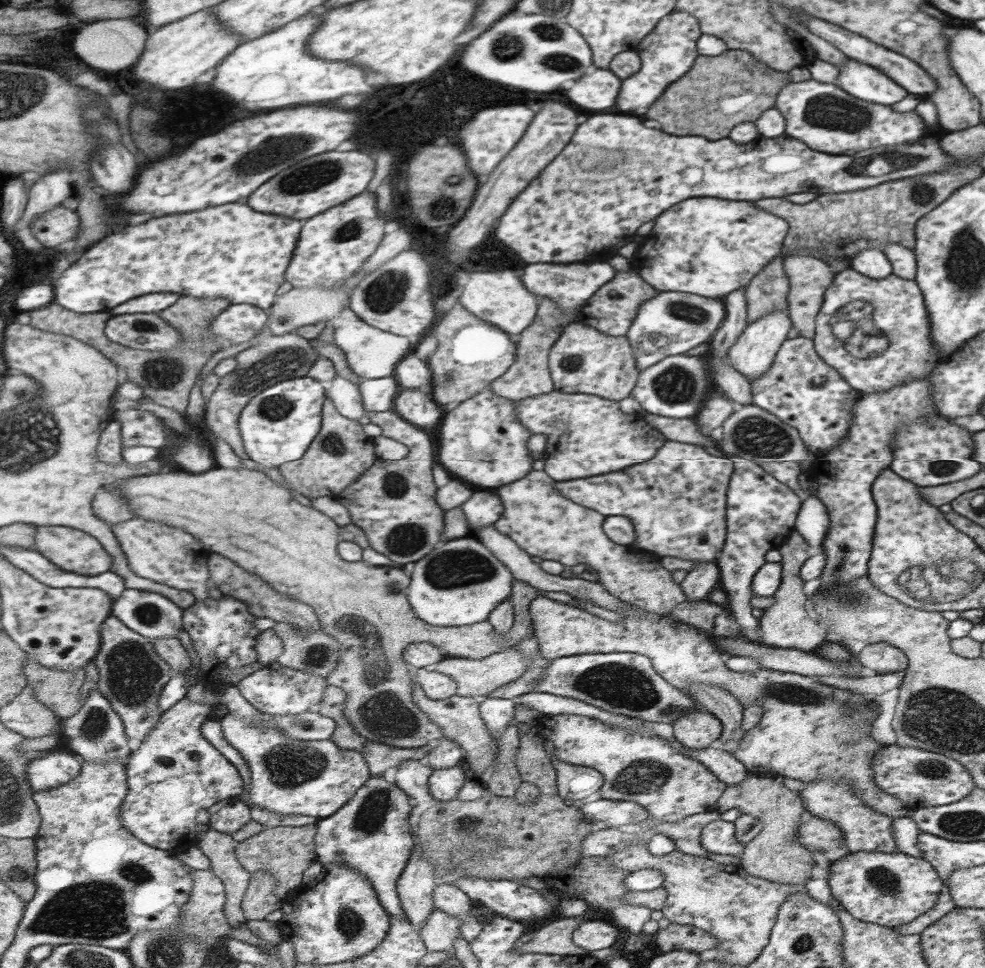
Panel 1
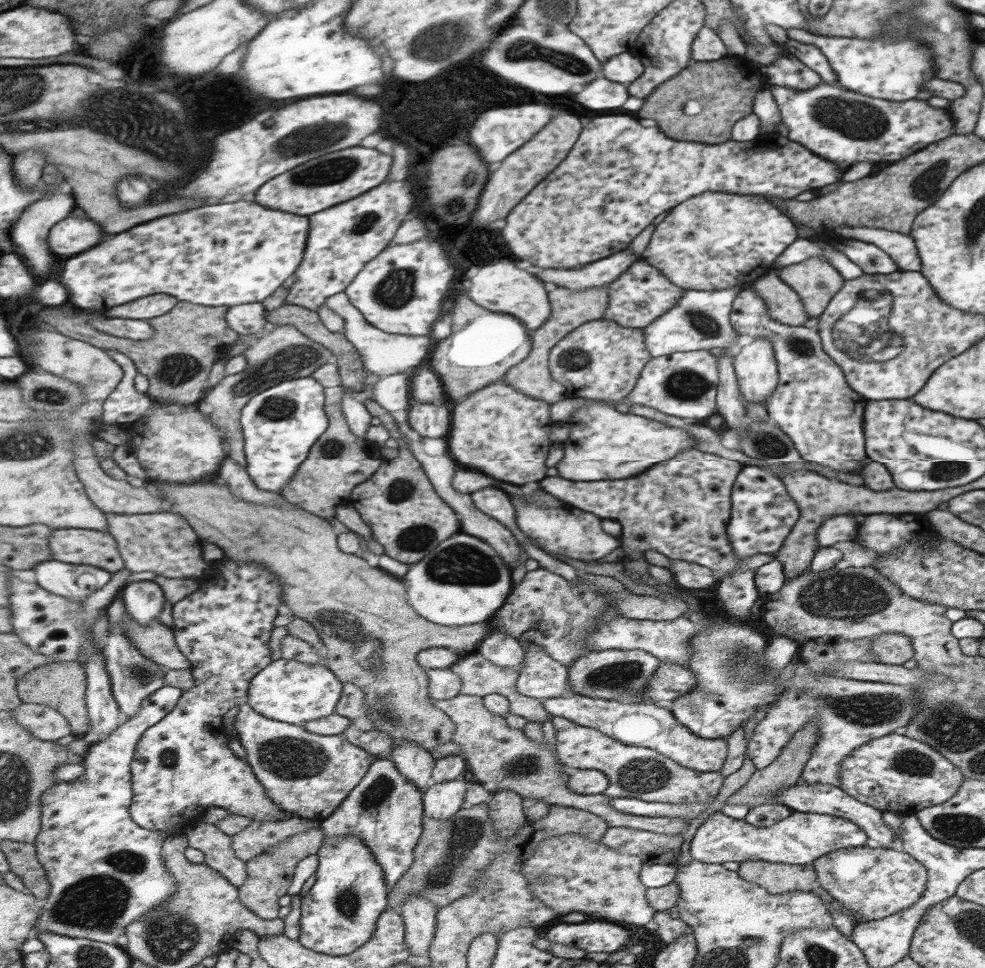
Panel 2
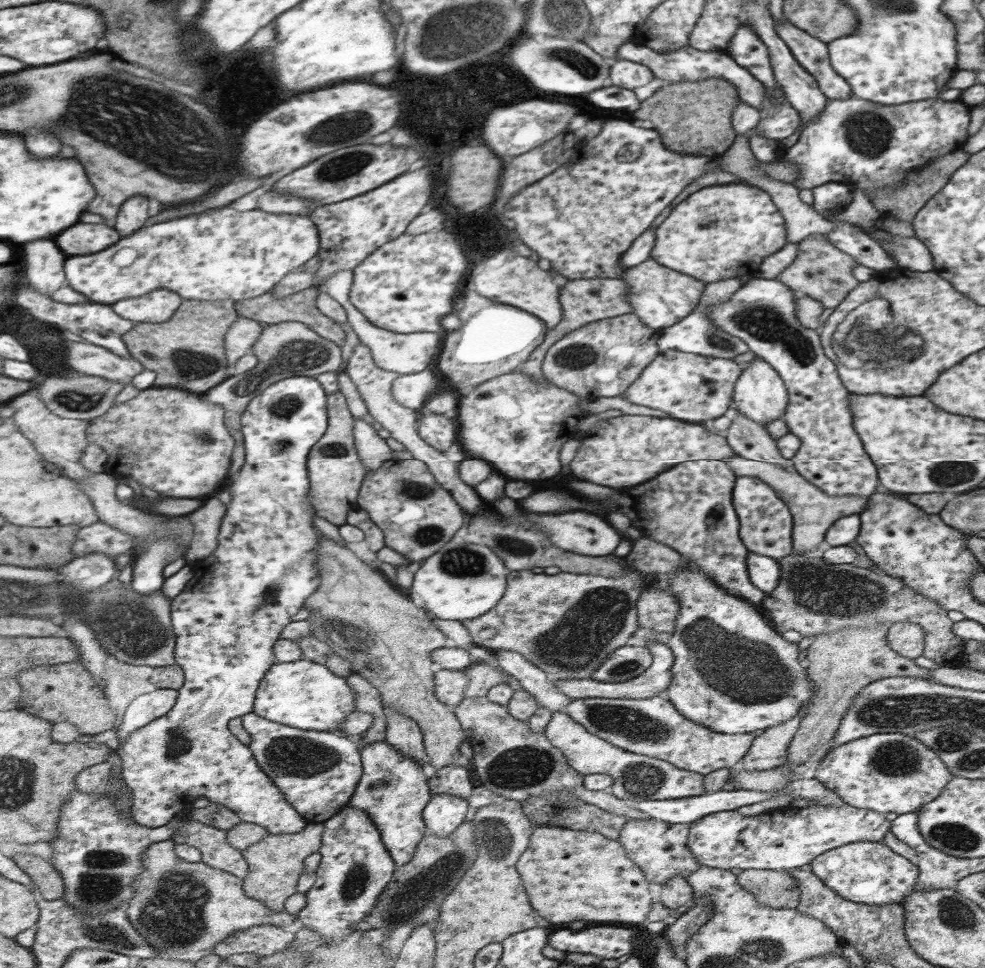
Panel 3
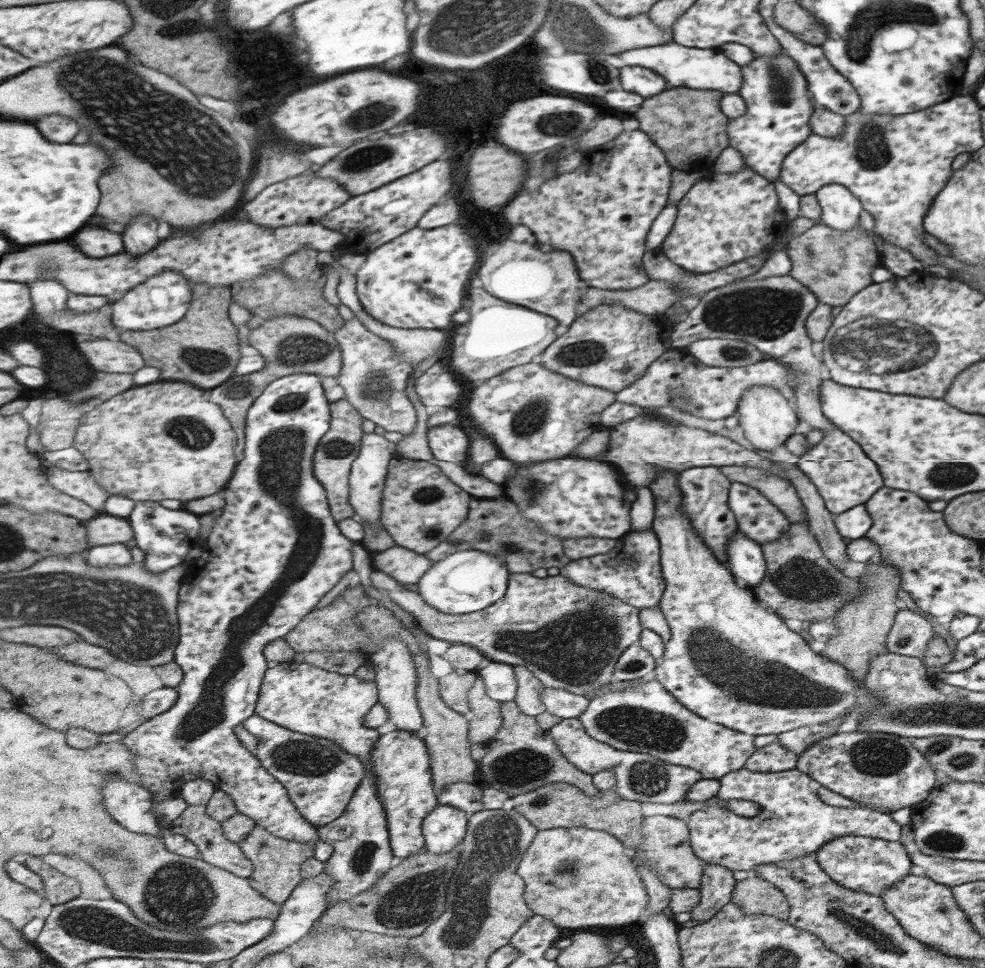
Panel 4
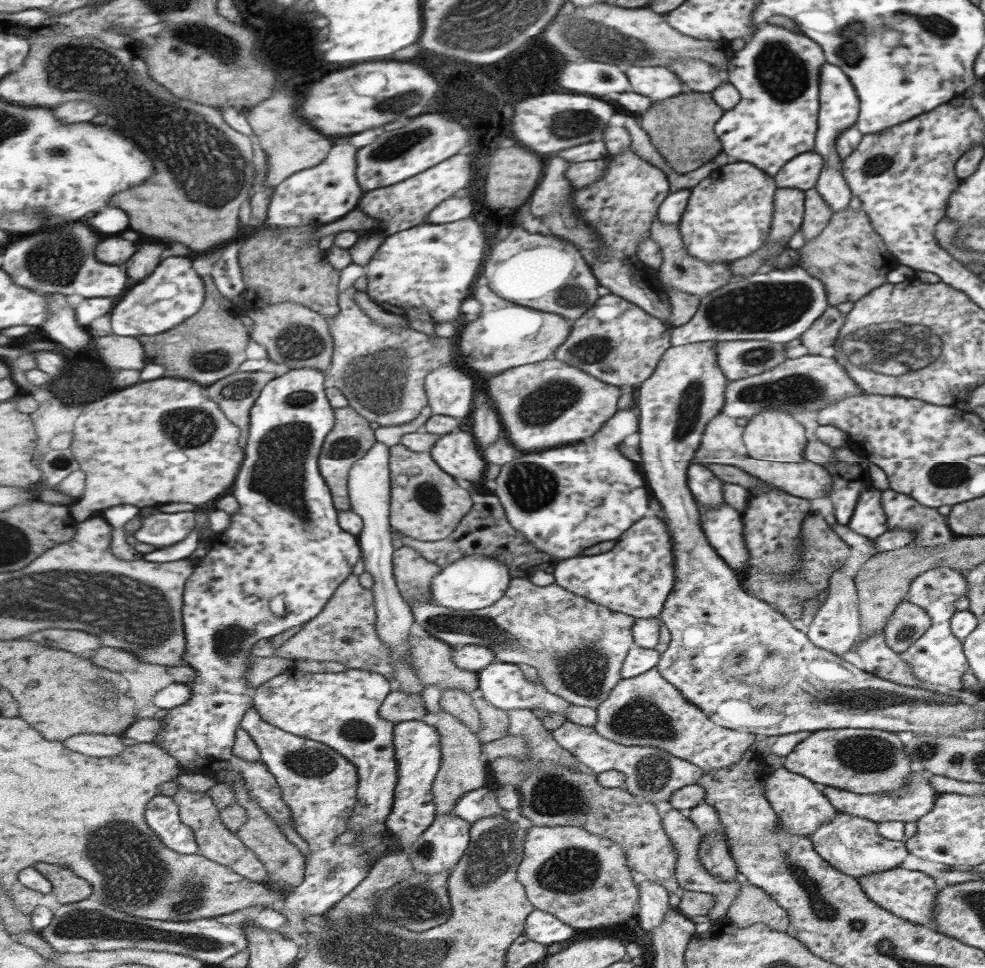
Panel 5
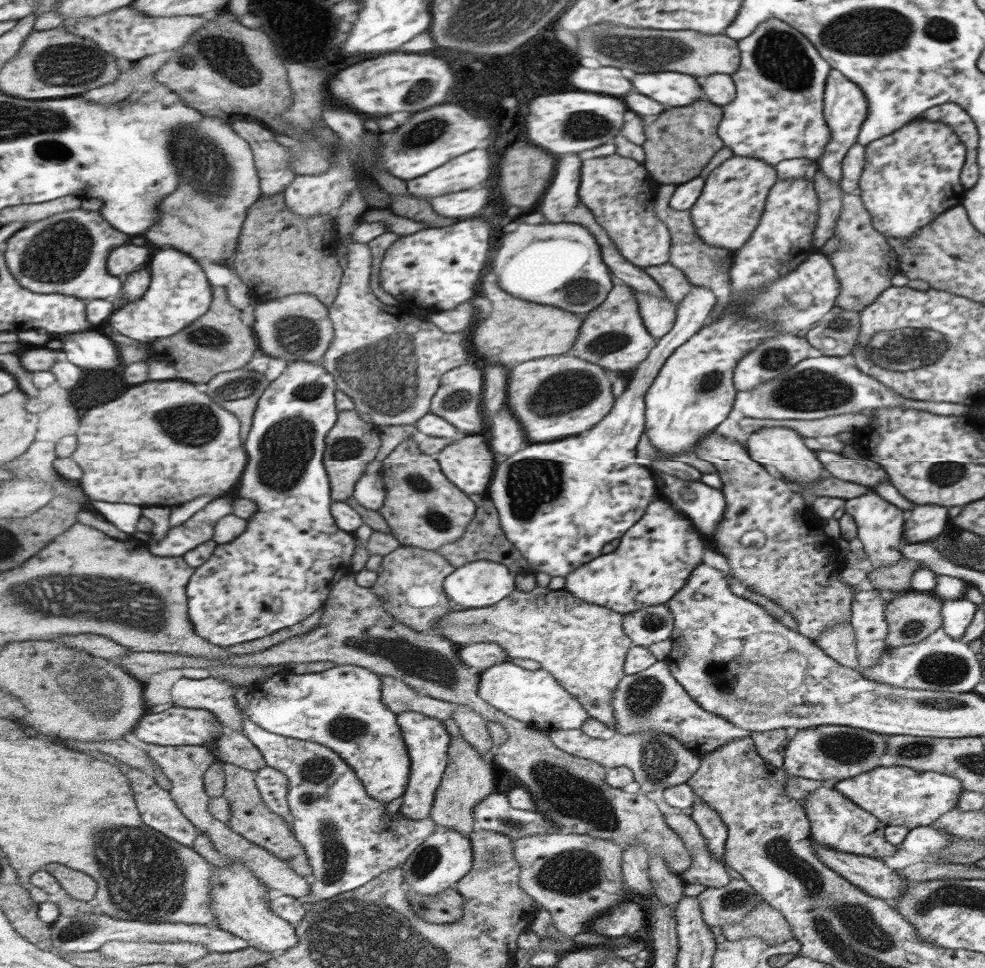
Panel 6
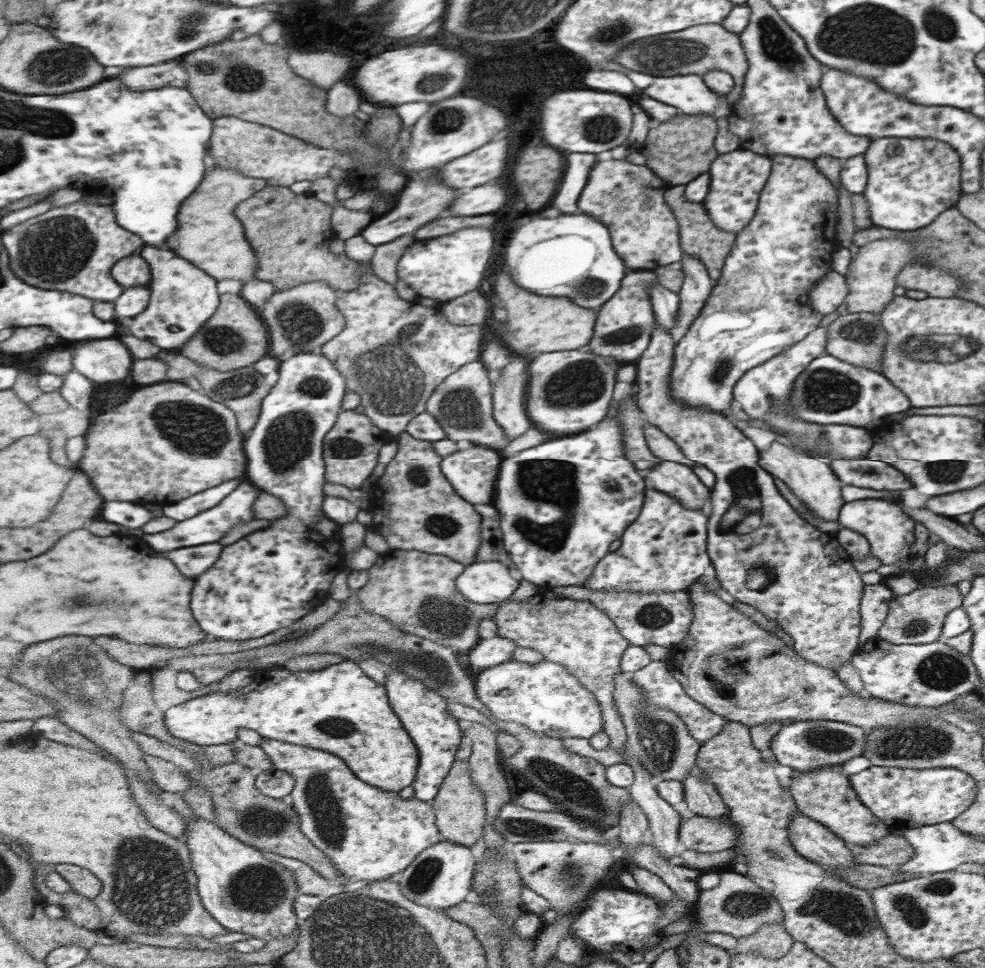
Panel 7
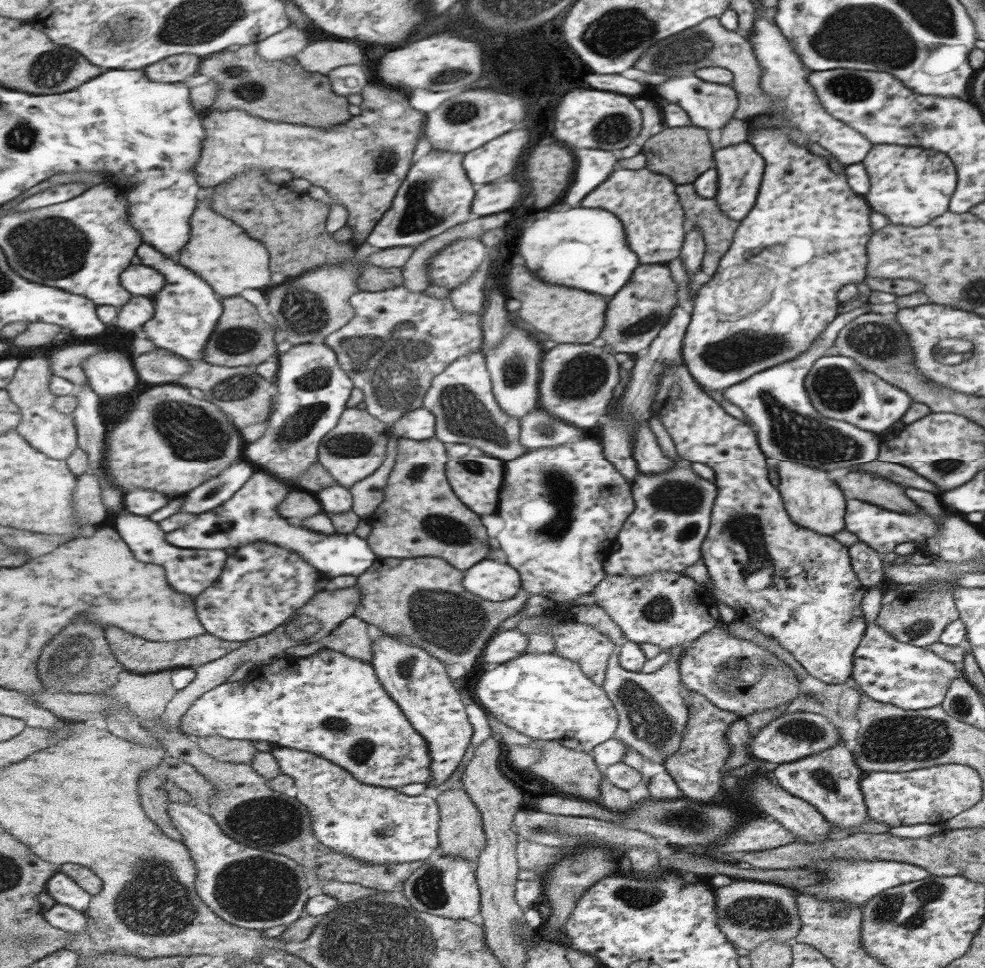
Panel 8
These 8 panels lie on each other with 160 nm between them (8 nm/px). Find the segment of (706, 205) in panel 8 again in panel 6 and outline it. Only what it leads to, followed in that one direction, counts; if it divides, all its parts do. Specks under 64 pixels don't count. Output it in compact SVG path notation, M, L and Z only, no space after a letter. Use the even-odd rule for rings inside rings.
M662 184L655 194L653 214L659 222L663 223L670 234L669 264L678 268L687 277L691 286L700 286L711 289L716 299L723 299L730 292L728 270L732 263L732 252L726 248L714 247L705 244L694 231L688 210L671 210L667 206L676 184Z

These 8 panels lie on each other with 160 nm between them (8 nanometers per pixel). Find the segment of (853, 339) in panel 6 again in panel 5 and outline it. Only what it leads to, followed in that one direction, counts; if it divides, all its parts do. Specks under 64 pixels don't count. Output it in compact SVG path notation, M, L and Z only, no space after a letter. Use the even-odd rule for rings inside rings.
M828 306L821 318L815 320L813 326L802 335L801 345L810 355L818 355L823 348L833 347L837 333L844 323L844 315L834 306Z

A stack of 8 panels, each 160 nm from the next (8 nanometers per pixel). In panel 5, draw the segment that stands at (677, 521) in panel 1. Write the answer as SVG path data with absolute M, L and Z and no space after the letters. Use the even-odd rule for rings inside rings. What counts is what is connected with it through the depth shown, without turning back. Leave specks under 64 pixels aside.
M690 463L686 468L686 483L697 505L712 509L724 502L722 481L705 464Z

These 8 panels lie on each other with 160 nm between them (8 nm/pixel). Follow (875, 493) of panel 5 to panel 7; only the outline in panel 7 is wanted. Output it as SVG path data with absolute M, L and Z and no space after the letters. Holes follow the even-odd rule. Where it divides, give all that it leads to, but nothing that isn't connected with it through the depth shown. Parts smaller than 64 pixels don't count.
M886 498L853 500L842 504L841 514L838 516L838 524L842 528L848 528L866 537L869 541L869 555L881 562L881 565L902 565L903 571L899 568L896 574L905 574L908 568L907 561L911 559L910 550L913 546L913 524L895 502Z

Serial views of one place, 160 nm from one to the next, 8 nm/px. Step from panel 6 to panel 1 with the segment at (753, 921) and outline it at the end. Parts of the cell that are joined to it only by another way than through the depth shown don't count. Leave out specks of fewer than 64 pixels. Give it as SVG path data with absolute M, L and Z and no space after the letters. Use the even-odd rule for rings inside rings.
M774 772L747 774L741 783L725 785L713 810L721 813L736 808L741 815L750 814L762 822L761 831L743 845L739 856L739 866L747 874L786 885L803 885L814 867L812 852L794 842L798 817L804 811L804 800L798 792L787 789L782 780L783 777Z

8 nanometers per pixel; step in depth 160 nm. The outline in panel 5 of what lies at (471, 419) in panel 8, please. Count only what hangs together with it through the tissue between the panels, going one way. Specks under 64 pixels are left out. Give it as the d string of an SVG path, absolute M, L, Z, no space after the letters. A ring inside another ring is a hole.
M451 365L434 370L426 378L426 389L435 415L454 416L466 427L473 398L473 380L467 372Z

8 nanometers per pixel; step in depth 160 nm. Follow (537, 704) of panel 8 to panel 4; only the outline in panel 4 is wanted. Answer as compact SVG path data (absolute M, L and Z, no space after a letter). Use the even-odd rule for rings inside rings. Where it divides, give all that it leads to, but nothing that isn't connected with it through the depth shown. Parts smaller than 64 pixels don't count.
M489 660L476 675L481 676L485 695L494 703L507 703L517 696L518 686L512 665ZM546 687L541 688L539 693L540 699L542 700L545 711L558 716L560 719L563 718L578 718L585 707L587 706L588 699L571 694L566 691L559 691L559 689L549 689Z

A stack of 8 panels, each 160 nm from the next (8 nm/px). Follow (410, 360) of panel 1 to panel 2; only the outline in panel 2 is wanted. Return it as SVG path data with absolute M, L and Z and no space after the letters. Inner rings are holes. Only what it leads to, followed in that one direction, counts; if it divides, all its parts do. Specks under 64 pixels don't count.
M429 368L413 370L412 396L429 404L443 405L447 402L444 384L437 372Z

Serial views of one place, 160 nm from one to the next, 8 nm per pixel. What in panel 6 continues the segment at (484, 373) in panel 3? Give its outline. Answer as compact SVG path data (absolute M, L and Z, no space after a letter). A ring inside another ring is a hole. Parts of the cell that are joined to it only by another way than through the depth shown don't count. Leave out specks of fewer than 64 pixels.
M484 273L484 278L485 280L480 284L481 296L487 298L491 312L487 314L487 318L473 322L475 328L471 334L471 344L475 344L475 354L481 360L491 365L499 364L509 368L527 360L564 355L574 347L583 316L556 306L531 304L519 298L513 298L503 288L499 288L499 282L494 273Z

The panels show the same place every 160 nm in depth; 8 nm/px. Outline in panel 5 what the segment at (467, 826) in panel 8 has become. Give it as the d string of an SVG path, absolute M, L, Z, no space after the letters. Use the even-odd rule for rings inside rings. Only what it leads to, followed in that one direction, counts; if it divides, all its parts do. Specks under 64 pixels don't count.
M440 707L441 711L437 714L438 721L434 724L442 736L442 768L435 779L433 791L434 801L438 808L438 814L451 814L462 796L470 790L481 788L485 782L485 774L467 774L467 772L485 772L485 762L479 760L479 742L475 740L473 732L467 730L467 725L453 716L450 712Z

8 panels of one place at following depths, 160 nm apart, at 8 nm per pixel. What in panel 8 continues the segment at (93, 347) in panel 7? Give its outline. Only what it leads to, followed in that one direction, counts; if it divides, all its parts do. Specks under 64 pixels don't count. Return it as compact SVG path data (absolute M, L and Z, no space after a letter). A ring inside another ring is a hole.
M107 350L87 360L84 367L92 389L101 398L115 398L133 392L139 376L129 356L119 350Z

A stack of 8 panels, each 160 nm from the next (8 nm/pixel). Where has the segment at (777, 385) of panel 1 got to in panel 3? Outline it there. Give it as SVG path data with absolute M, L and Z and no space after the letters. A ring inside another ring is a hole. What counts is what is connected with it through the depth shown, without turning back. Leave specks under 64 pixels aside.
M776 278L749 279L743 282L729 299L711 305L708 310L708 320L719 330L739 337L739 340L747 344L749 351L761 360L767 361L767 364L770 364L781 377L789 396L789 403L782 418L788 432L798 436L802 442L797 454L792 458L796 473L829 496L873 495L879 476L875 464L862 447L858 433L854 431L850 408L848 408L850 392L839 380L837 363L827 357L822 346L819 346L820 338L817 338L815 331L799 322L794 303L795 294L796 292Z

